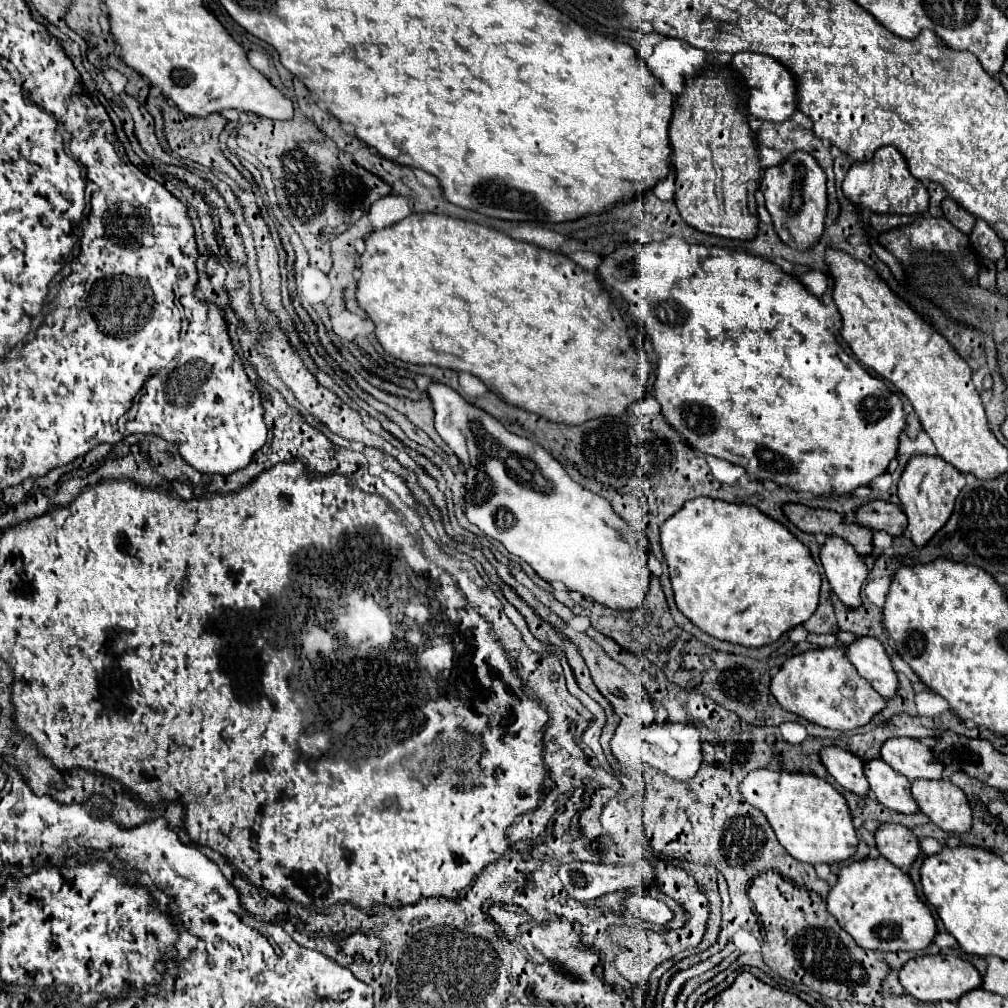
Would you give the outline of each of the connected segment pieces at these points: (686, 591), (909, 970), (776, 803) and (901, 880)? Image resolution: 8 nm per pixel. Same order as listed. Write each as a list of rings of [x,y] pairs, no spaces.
[[[696,497],[660,525],[660,547],[678,609],[704,633],[744,647],[762,647],[812,617],[818,605],[820,573],[804,547],[782,523],[770,519],[754,505]]]
[[[920,955],[914,959],[908,959],[904,963],[904,967],[898,973],[902,987],[914,995],[920,1001],[926,1003],[934,1003],[934,1001],[952,1001],[956,1003],[958,997],[962,997],[962,993],[972,991],[976,987],[982,985],[982,977],[980,973],[972,967],[972,963],[954,957],[954,955]]]
[[[758,769],[750,771],[740,783],[746,803],[760,809],[774,829],[780,845],[802,863],[836,863],[856,853],[858,835],[846,799],[824,779],[812,773],[790,773]]]
[[[884,857],[862,859],[856,863],[844,865],[838,873],[836,885],[830,887],[826,903],[828,903],[828,913],[862,949],[874,949],[874,951],[884,951],[884,953],[886,951],[922,951],[930,945],[930,941],[936,935],[936,921],[930,909],[918,899],[910,877],[902,869],[886,861]]]

